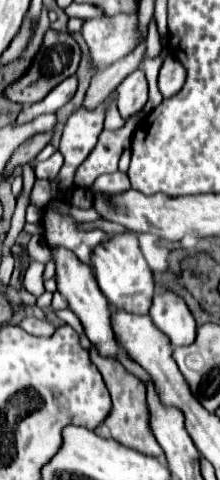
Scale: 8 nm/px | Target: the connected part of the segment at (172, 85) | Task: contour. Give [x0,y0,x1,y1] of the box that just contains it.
[158,56,186,98]

